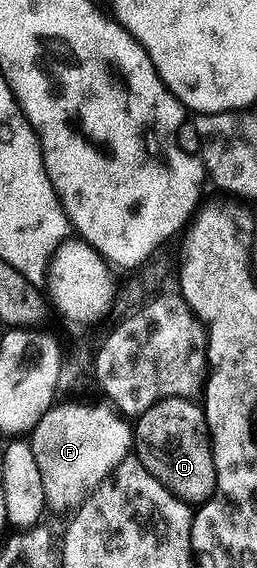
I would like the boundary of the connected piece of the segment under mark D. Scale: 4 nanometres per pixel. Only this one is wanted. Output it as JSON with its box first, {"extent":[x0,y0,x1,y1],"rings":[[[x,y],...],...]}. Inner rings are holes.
{"extent":[133,396,215,506],"rings":[[[174,396],[158,400],[134,421],[133,433],[134,455],[143,463],[145,470],[152,472],[178,500],[198,506],[204,504],[215,493],[215,467],[213,466],[211,439],[207,436],[207,423],[203,417],[203,409],[194,399]]]}

